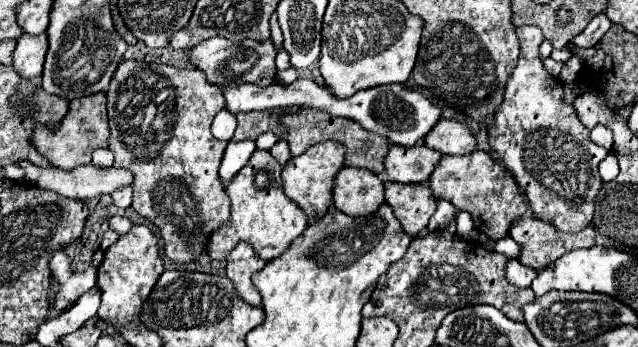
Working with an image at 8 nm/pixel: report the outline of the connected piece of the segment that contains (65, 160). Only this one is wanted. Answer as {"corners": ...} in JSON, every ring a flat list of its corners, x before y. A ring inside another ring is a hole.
{"corners":[[100,92,100,94,84,96,80,100,72,100,66,118,58,124,54,132,44,126,36,126,32,142,36,150,46,160,50,160,56,168,74,170,78,166,90,164,92,152,96,148,108,148,108,136,110,136,110,128,108,128,108,116,106,116,106,94]]}

